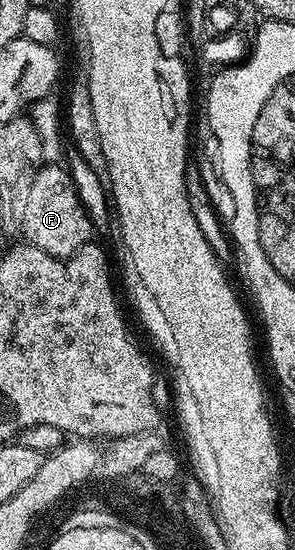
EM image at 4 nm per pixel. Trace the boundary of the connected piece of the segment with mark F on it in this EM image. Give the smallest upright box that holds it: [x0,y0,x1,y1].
[21,163,92,260]

